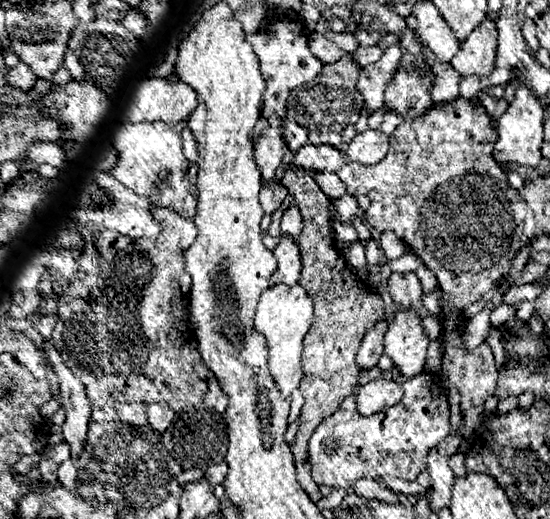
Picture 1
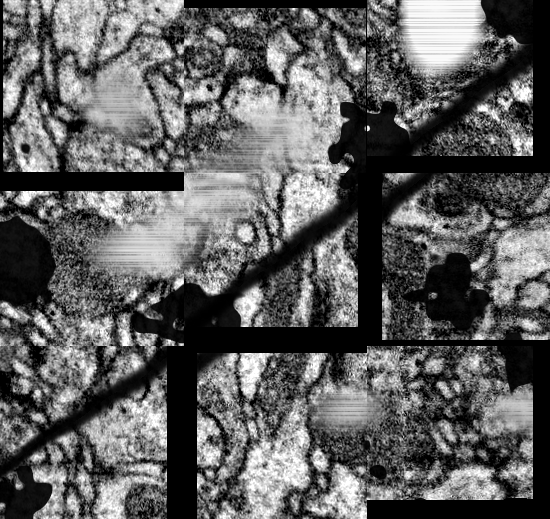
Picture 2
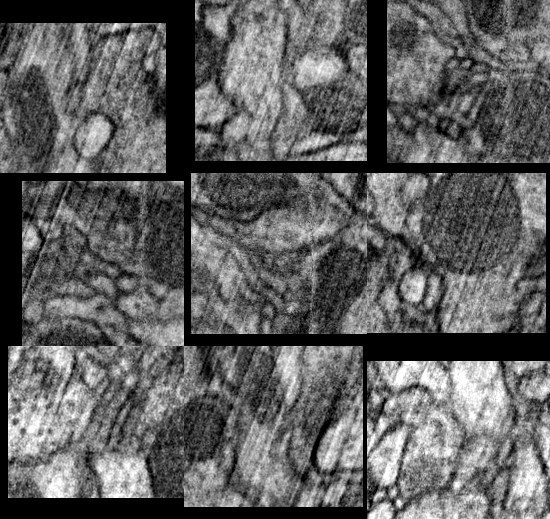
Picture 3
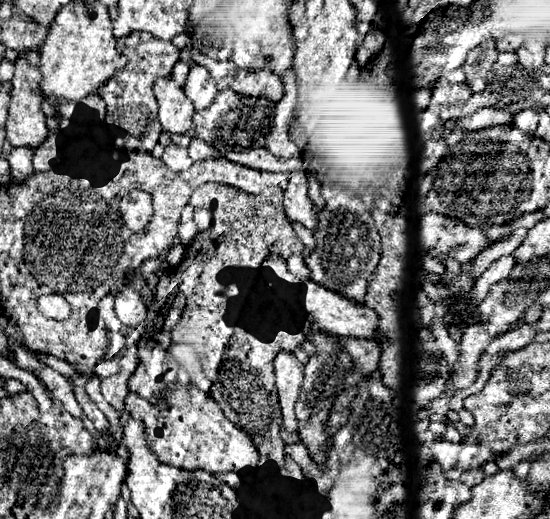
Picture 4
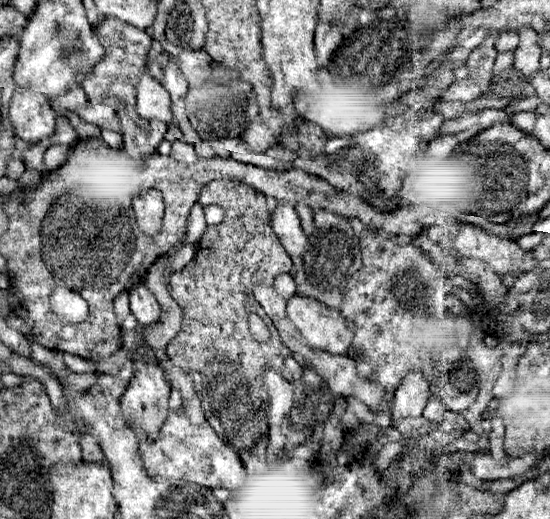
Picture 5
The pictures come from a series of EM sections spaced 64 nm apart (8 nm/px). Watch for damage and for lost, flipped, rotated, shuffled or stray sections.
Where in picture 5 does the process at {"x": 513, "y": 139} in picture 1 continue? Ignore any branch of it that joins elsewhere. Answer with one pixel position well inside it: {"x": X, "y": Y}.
{"x": 31, "y": 115}

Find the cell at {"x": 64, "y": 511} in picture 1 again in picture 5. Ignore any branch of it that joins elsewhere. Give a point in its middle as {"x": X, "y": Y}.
{"x": 535, "y": 514}

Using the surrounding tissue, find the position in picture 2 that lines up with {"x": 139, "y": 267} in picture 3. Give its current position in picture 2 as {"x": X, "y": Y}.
{"x": 431, "y": 93}

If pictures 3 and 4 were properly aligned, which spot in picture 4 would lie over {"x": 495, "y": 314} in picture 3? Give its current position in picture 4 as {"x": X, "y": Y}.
{"x": 48, "y": 335}

